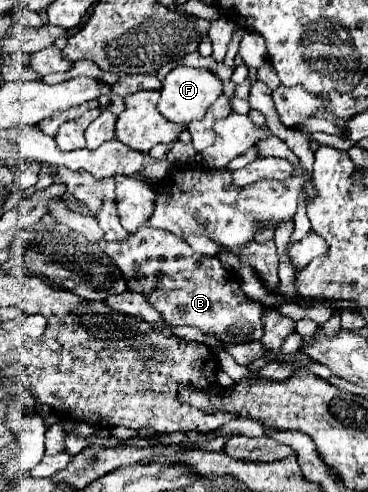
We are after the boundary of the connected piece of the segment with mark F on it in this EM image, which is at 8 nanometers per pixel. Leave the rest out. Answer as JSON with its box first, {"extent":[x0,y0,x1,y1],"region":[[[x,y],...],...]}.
{"extent":[158,67,222,123],"region":[[[174,67],[162,83],[162,97],[158,103],[158,111],[172,123],[190,123],[202,119],[220,93],[222,93],[222,83],[208,69]]]}

